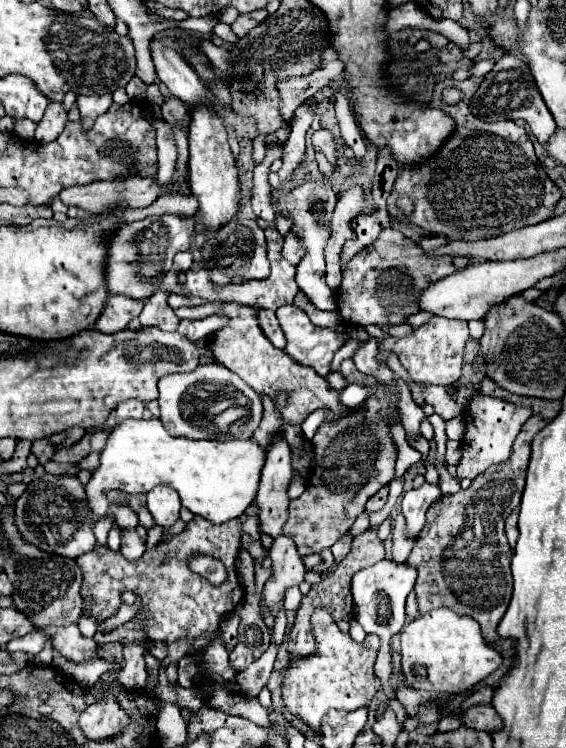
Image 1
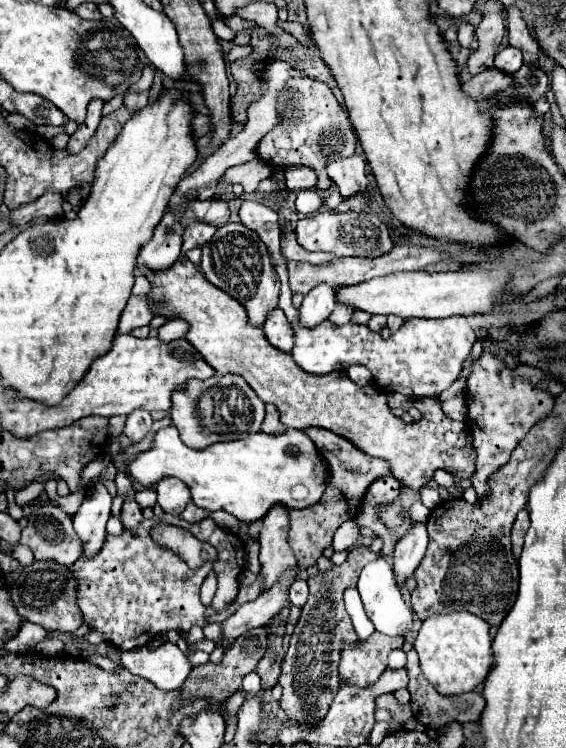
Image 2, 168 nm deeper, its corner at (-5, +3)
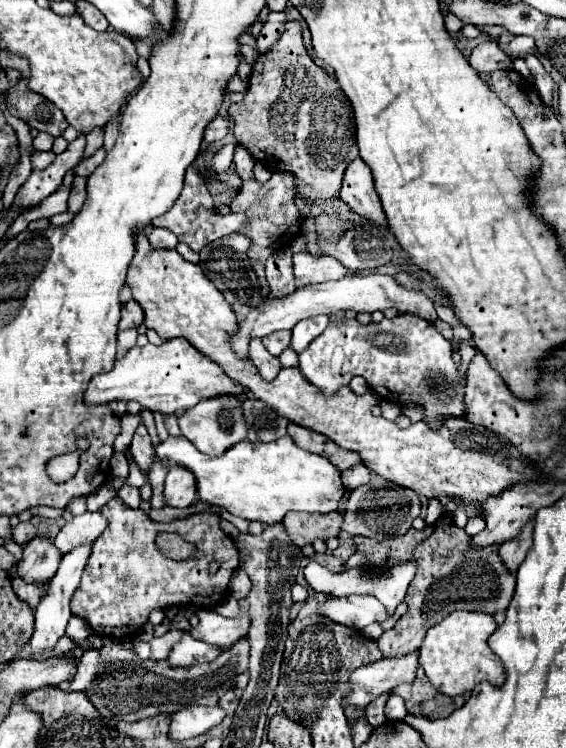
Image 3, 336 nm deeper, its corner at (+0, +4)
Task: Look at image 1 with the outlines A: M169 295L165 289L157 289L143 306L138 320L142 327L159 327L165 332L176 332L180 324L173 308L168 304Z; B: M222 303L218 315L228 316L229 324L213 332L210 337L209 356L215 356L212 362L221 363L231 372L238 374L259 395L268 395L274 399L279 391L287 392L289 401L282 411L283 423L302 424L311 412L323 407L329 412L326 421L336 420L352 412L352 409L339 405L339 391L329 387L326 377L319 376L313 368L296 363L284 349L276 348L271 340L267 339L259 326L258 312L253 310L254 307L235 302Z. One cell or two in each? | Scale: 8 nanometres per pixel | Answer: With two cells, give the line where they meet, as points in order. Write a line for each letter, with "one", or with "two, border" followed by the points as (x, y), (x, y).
A: one
B: one

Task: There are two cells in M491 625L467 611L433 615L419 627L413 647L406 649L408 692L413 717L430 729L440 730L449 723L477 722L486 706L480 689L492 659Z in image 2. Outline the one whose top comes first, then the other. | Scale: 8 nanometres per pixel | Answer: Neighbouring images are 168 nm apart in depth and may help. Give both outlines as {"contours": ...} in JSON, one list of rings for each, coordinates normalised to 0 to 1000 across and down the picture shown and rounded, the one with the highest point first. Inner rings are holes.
{"contours":[[[[825,817],[765,822],[744,833],[730,866],[740,877],[744,900],[777,929],[809,930],[852,921],[871,886],[866,840],[857,828]]],[[[728,865],[717,868],[719,885],[716,893],[721,898],[723,913],[719,916],[721,925],[726,930],[726,947],[730,959],[735,959],[742,967],[760,975],[777,976],[793,967],[807,965],[809,969],[827,965],[843,965],[848,961],[848,955],[859,944],[855,930],[848,924],[834,924],[818,926],[809,930],[784,930],[777,929],[767,916],[760,910],[753,909],[753,904],[744,900],[740,877],[737,877],[735,869]]]]}

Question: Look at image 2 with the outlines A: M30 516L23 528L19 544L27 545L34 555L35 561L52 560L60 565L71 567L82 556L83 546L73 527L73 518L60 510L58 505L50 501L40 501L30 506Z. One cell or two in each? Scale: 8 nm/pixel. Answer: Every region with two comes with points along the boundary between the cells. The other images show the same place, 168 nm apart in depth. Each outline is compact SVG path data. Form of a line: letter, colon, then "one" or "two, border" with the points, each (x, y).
A: one

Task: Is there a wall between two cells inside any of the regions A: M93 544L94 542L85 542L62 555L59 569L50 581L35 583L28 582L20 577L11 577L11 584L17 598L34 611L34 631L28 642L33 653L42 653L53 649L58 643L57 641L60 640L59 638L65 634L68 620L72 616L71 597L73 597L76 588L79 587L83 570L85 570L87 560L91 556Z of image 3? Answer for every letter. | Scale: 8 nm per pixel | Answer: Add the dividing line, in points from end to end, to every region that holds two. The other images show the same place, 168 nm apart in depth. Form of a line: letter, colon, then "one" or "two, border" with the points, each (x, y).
A: two, border (50, 581), (46, 593), (39, 600), (34, 611)

